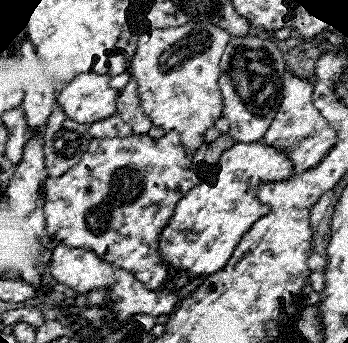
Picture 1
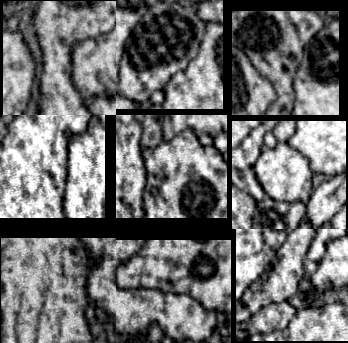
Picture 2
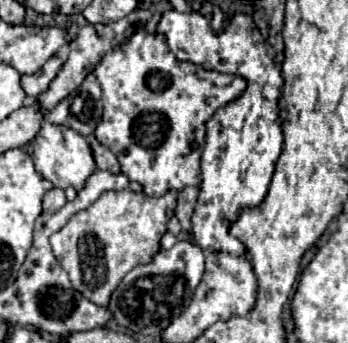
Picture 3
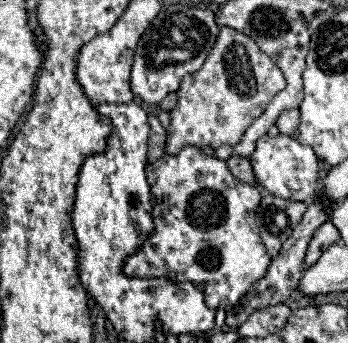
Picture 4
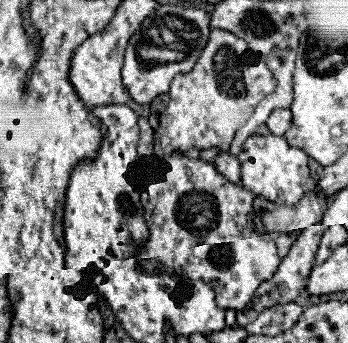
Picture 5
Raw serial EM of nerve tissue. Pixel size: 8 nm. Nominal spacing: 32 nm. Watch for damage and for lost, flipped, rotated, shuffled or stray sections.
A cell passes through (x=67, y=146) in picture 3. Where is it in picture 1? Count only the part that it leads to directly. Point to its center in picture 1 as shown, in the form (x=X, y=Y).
(x=86, y=98)

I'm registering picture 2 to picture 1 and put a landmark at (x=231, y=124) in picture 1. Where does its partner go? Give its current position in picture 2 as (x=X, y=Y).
(x=149, y=93)

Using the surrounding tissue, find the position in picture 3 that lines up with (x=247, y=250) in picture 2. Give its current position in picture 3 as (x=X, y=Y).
(x=120, y=79)

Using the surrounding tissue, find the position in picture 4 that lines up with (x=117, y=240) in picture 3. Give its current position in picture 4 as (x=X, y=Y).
(x=218, y=94)

